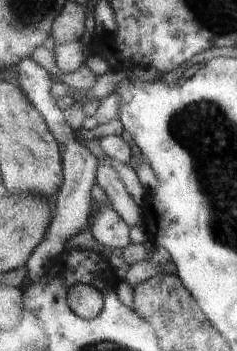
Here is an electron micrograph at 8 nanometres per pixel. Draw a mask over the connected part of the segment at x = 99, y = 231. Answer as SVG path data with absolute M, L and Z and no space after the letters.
M96 204L91 231L96 239L107 247L126 249L131 241L131 225L111 204L101 206Z

